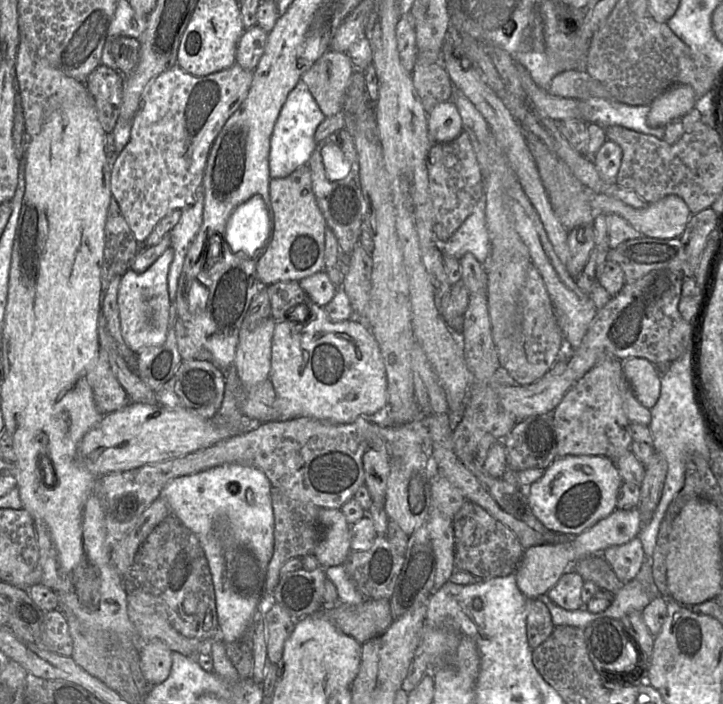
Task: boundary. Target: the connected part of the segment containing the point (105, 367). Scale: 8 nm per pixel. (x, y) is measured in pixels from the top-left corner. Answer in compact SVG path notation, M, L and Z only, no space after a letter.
M100 348L97 363L90 372L88 381L96 407L103 415L118 411L129 404L129 397L115 378L104 349Z

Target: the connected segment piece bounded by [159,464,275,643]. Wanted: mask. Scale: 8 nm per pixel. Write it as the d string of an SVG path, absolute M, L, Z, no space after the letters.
M226 464L175 478L159 496L167 503L172 514L197 536L203 547L212 575L220 635L228 643L235 642L248 631L267 595L267 570L274 550L275 526L271 489L271 483L260 469Z

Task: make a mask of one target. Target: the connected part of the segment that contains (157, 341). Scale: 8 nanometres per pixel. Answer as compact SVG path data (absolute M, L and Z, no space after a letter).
M170 247L146 271L137 273L129 269L121 277L118 292L121 332L128 346L137 354L145 347L159 346L166 340L172 304L168 274L173 258L174 250Z

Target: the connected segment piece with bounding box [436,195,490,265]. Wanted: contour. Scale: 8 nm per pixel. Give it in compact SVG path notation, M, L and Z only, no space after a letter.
M483 197L477 203L473 212L461 224L456 232L447 241L436 241L436 245L444 256L461 259L464 254L471 253L482 265L490 255L490 239L486 226L486 201Z

